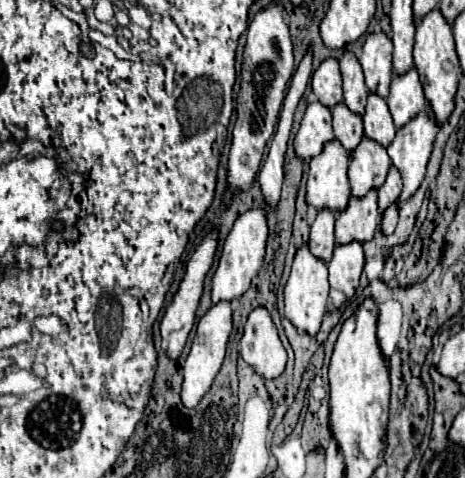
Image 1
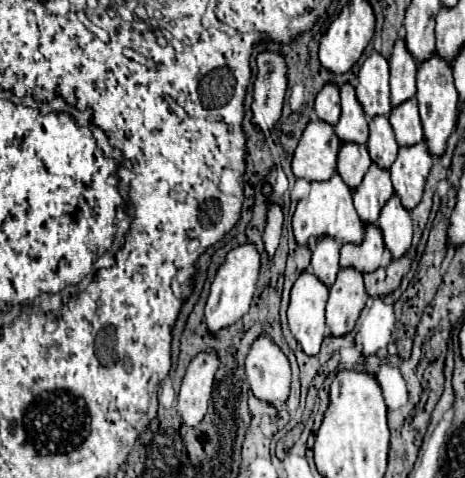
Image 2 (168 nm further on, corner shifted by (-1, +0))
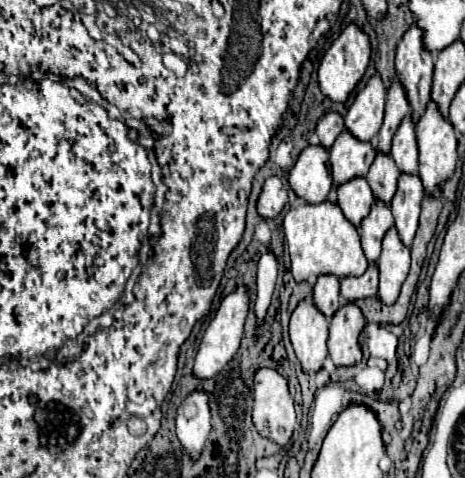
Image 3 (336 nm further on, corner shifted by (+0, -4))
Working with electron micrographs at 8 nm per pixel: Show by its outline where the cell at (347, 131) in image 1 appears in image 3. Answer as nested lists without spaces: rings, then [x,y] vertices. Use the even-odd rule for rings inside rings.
[[[356,177],[356,179],[340,185],[336,195],[338,195],[338,205],[340,205],[342,213],[358,229],[362,219],[370,213],[370,207],[374,203],[368,181],[364,177]]]

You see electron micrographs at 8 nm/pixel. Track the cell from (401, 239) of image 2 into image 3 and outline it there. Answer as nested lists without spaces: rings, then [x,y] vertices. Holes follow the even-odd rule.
[[[392,227],[382,243],[382,255],[378,259],[378,271],[380,271],[380,291],[378,299],[382,303],[390,305],[396,303],[398,291],[408,275],[410,269],[410,249],[402,245],[402,241],[396,235],[396,229]]]

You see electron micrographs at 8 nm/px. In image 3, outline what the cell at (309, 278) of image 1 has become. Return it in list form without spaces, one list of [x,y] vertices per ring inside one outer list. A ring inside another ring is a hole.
[[[304,299],[290,317],[290,341],[302,369],[314,375],[328,357],[328,319],[314,307],[312,299]]]

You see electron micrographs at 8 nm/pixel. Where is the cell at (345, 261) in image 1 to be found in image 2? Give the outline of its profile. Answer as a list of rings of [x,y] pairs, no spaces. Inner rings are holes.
[[[341,267],[327,301],[327,325],[331,335],[351,331],[365,307],[365,301],[367,293],[363,287],[363,275],[359,275],[359,271],[351,271],[351,267]]]

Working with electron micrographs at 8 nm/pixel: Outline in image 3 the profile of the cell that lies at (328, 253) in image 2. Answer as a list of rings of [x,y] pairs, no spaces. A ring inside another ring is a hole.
[[[320,275],[314,283],[314,305],[328,319],[340,307],[340,285],[334,275]]]

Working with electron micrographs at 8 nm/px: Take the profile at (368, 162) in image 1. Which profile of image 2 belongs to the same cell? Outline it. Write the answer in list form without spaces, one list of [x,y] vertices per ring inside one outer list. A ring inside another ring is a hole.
[[[371,163],[367,169],[367,175],[363,177],[363,183],[355,187],[353,199],[355,209],[363,221],[377,223],[379,211],[385,205],[385,201],[393,195],[393,183],[389,177],[389,171],[385,167],[379,167],[377,163]]]

